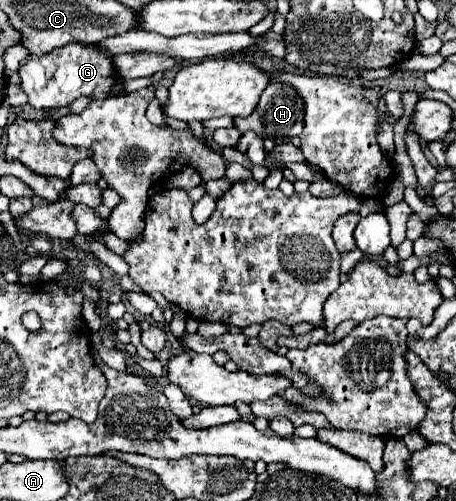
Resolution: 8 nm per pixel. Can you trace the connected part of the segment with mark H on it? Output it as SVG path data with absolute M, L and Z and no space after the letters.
M269 83L251 117L233 119L233 125L241 133L255 131L259 137L271 137L275 141L295 137L303 129L303 103L291 87Z

